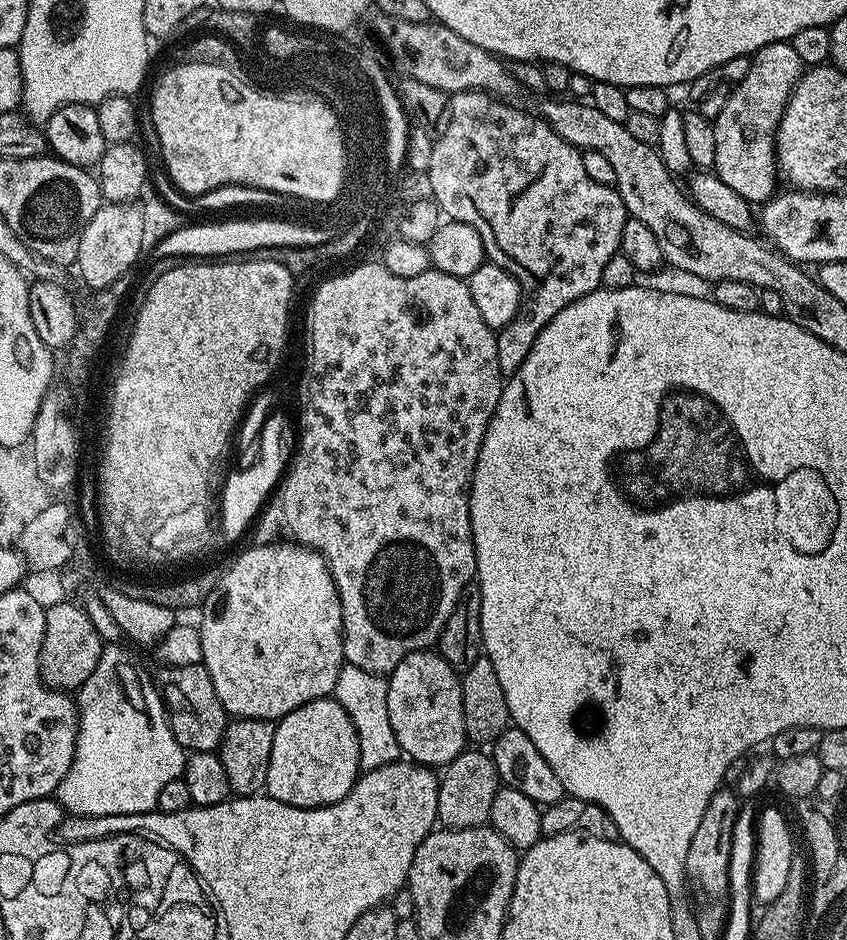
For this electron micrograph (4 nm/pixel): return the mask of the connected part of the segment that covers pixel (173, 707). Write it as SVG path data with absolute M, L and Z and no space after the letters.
M202 662L166 666L162 670L156 678L175 741L189 753L217 751L228 725L228 715L214 691L209 671Z

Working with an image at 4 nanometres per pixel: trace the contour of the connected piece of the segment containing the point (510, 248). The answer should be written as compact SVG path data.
M486 92L455 93L448 102L446 123L443 125L443 128L445 127L444 133L440 137L437 135L434 140L433 153L427 171L430 184L426 187L431 199L435 200L436 205L440 207L441 213L447 219L466 222L470 226L474 226L474 230L478 230L478 234L482 238L485 257L491 263L498 265L499 268L511 274L520 283L521 293L527 296L527 299L523 301L522 310L516 313L516 316L505 328L501 328L496 332L498 366L505 377L512 376L518 370L518 366L522 366L522 362L526 362L526 354L530 354L538 334L542 334L542 330L558 314L558 310L570 306L570 302L595 292L597 288L603 285L602 270L606 270L606 262L610 262L610 258L614 258L620 252L620 239L622 238L624 223L630 219L628 208L622 202L620 193L616 191L615 187L602 186L586 175L586 170L582 167L581 149L572 144L567 144L555 130L535 115L532 115L533 117L527 116L526 113L519 112L518 109L512 107L516 106L503 100L498 100L495 96L490 96Z

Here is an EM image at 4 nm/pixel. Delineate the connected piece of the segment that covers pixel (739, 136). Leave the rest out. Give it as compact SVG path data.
M791 42L767 44L751 55L750 70L746 70L746 78L738 82L729 94L726 106L712 121L714 126L714 162L715 174L731 186L737 194L742 194L749 204L759 206L777 195L778 165L776 163L776 131L782 122L782 114L792 97L792 91L805 71L806 65L798 58Z

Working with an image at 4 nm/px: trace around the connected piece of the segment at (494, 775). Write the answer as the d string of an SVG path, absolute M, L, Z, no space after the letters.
M465 750L457 754L450 763L443 765L439 773L437 821L444 828L466 830L482 828L488 824L490 806L494 803L494 794L502 787L500 775L494 766L491 755L484 750Z

